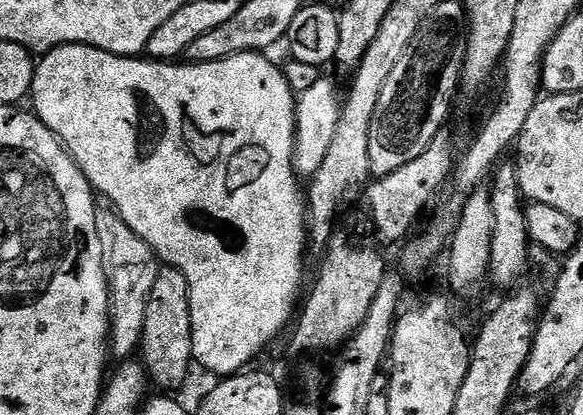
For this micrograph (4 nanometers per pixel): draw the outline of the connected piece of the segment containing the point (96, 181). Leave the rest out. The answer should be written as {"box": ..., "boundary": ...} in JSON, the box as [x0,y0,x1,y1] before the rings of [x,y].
{"box":[32,45,308,379],"boundary":[[[60,45],[50,50],[37,62],[34,70],[34,88],[32,90],[32,98],[34,97],[33,112],[42,120],[50,130],[52,130],[62,146],[70,153],[71,159],[78,165],[80,171],[86,177],[91,189],[95,194],[107,197],[109,204],[115,213],[122,218],[123,223],[128,227],[132,227],[132,231],[136,231],[136,235],[140,235],[140,239],[144,239],[144,243],[148,243],[148,247],[152,247],[152,251],[157,255],[159,262],[163,266],[171,269],[178,269],[184,275],[184,279],[188,279],[188,291],[190,292],[190,310],[192,311],[192,351],[194,352],[194,361],[202,364],[210,373],[219,373],[219,378],[225,379],[233,374],[243,372],[247,368],[249,361],[254,361],[266,348],[269,347],[270,341],[274,341],[282,333],[282,328],[286,324],[291,324],[292,318],[296,313],[296,306],[299,304],[298,292],[302,289],[302,252],[308,249],[307,238],[307,194],[304,192],[303,186],[300,184],[300,178],[294,171],[294,106],[296,104],[296,94],[291,89],[285,72],[281,68],[278,69],[269,61],[269,56],[260,53],[241,53],[240,55],[232,55],[228,59],[220,59],[212,63],[200,63],[199,65],[191,65],[189,63],[167,63],[165,61],[155,61],[153,59],[139,59],[133,57],[118,57],[115,53],[109,53],[103,49],[97,49],[91,45]]]}

